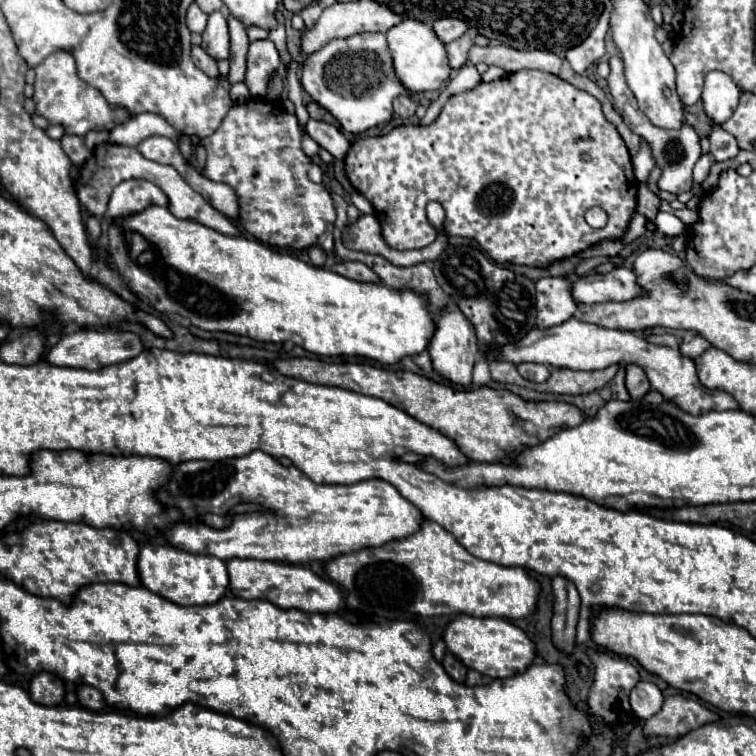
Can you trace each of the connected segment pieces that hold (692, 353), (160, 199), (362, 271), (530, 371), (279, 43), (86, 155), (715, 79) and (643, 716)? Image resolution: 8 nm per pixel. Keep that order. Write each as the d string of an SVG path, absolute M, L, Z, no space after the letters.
M695 336L691 342L683 342L681 348L679 348L679 352L681 352L685 358L695 360L695 358L701 356L707 348L711 348L711 344L709 344L707 340L703 340L701 336Z
M125 180L121 182L109 200L105 220L113 222L117 218L129 218L137 212L143 212L147 206L167 206L167 196L147 180Z
M337 262L331 266L333 272L341 274L341 276L347 276L351 280L363 280L363 282L379 282L379 276L375 276L375 272L371 272L371 268L367 268L365 264L361 262Z
M519 364L517 368L519 368L519 374L531 382L545 382L551 376L549 368L543 364Z
M279 24L279 28L275 28L275 32L269 32L269 40L275 44L275 48L277 48L279 56L281 56L281 62L283 62L283 66L287 68L287 66L289 66L289 62L291 62L293 58L291 58L289 50L287 50L287 36L285 36L285 26L283 26L283 24Z
M63 136L61 146L63 146L65 154L71 158L71 162L77 164L77 166L85 164L91 158L91 150L85 148L85 144L79 136Z
M709 72L703 88L703 110L713 124L723 124L737 108L741 90L725 72Z
M639 682L631 690L629 700L631 700L631 708L639 720L647 720L647 718L655 716L663 706L663 694L653 682Z

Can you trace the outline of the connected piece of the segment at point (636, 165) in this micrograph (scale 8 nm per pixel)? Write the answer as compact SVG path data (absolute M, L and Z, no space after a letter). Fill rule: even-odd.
M641 142L641 150L637 156L633 156L633 170L635 170L635 176L639 180L645 180L651 172L651 168L655 168L655 160L651 160L651 150L647 148L645 142Z

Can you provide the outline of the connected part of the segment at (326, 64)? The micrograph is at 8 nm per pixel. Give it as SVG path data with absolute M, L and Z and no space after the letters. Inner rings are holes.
M355 34L343 40L333 40L319 52L311 54L303 64L301 84L305 92L325 110L329 110L345 132L361 134L373 126L387 124L393 116L391 102L407 90L395 80L387 40L383 34Z

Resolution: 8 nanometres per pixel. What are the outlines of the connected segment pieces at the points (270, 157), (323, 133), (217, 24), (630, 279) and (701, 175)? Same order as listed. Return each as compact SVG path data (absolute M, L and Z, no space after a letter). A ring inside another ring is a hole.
M267 100L235 104L221 126L201 144L207 150L203 174L229 184L239 200L239 224L259 242L279 248L309 248L327 240L333 250L335 206L323 184L307 178L311 158L301 150L301 126L295 114Z
M309 120L307 122L307 134L319 146L323 146L327 152L331 152L335 158L343 158L347 154L347 150L349 150L349 140L333 124L319 122L319 120Z
M223 12L209 14L201 46L213 60L229 58L229 32L227 32L227 18L223 16Z
M621 266L607 274L587 274L579 276L571 284L571 298L577 304L597 304L597 302L623 302L639 296L639 286L635 284L635 274Z
M705 154L705 156L701 156L701 160L695 164L695 170L693 170L693 180L695 180L695 184L703 184L705 182L705 178L707 178L707 174L709 174L709 168L711 168L711 154Z

